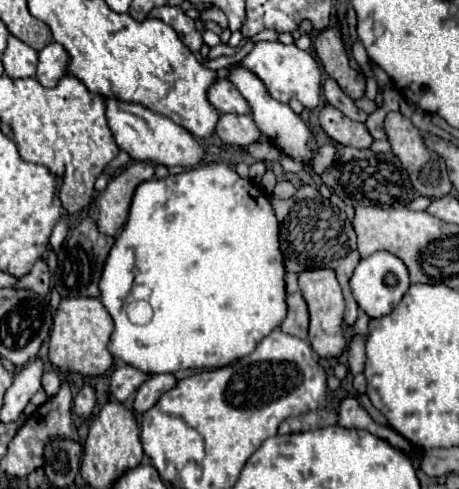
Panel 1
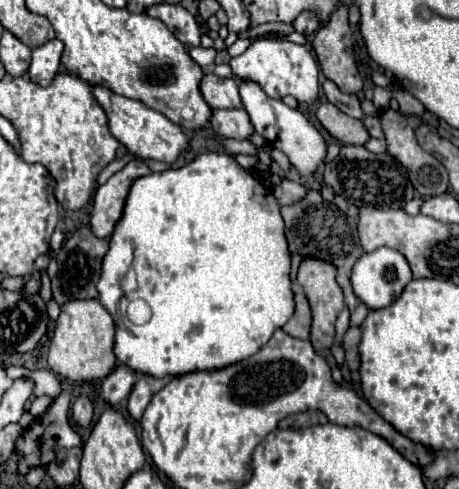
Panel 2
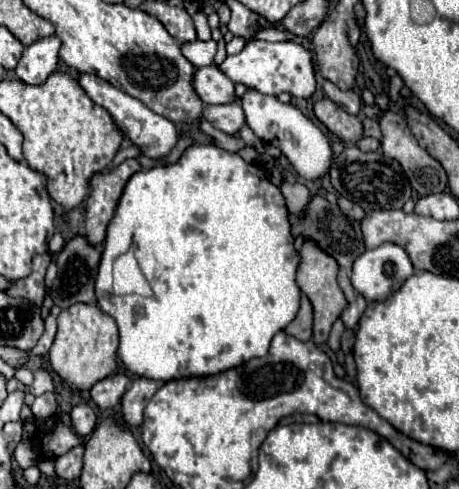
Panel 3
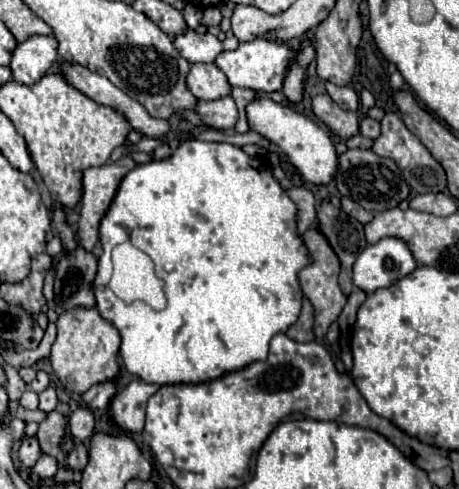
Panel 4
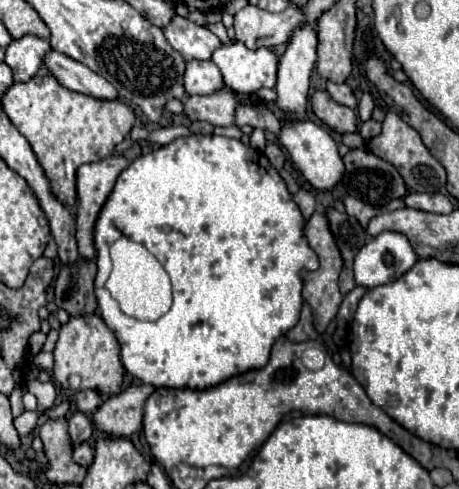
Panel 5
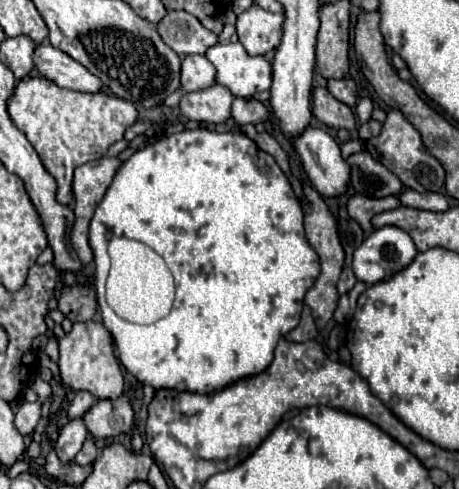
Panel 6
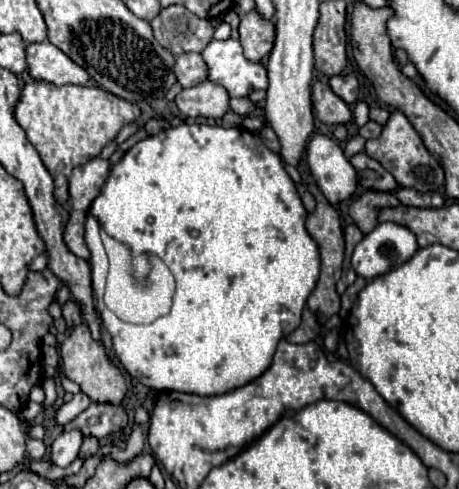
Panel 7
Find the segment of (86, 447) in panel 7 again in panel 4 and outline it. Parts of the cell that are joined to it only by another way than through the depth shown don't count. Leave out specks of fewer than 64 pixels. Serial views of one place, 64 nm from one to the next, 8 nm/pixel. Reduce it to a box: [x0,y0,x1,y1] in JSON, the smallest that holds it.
[66,444,88,470]

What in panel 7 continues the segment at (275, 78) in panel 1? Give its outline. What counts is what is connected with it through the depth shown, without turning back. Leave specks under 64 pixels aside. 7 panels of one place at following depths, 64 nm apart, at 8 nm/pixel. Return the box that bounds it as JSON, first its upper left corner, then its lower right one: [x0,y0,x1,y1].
[202,40,268,98]

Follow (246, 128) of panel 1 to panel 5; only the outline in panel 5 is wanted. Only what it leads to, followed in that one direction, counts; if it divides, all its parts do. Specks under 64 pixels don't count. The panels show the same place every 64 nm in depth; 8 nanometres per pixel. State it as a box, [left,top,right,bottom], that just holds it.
[182,88,236,126]

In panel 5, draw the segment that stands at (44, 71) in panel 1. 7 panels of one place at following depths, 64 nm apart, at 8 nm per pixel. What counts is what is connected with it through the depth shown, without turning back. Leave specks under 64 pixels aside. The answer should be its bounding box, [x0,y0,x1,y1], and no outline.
[4,36,50,82]

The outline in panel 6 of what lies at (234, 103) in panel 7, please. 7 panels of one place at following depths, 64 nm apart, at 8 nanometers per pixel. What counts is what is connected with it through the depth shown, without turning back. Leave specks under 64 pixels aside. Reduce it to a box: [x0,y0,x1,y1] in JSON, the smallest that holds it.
[232,98,268,126]

